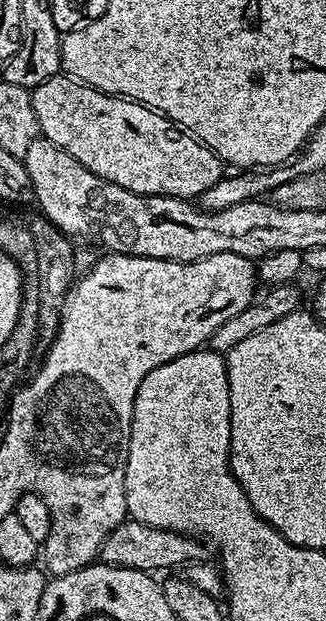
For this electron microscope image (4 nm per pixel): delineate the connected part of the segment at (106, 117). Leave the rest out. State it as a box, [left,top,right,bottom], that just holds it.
[32,72,226,200]

